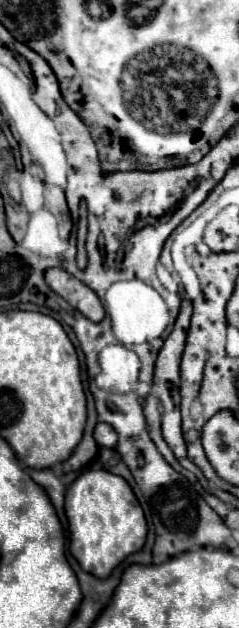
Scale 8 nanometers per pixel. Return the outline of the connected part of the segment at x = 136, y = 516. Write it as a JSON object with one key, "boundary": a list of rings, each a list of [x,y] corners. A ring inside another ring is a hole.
{"boundary":[[[85,470],[65,494],[65,514],[69,520],[69,550],[81,568],[97,578],[107,578],[111,570],[145,544],[147,522],[129,484],[107,470]]]}

